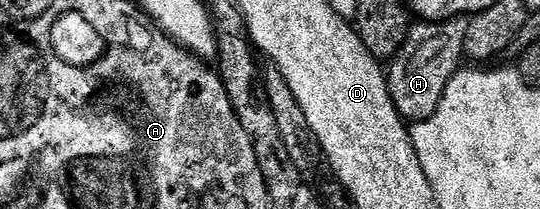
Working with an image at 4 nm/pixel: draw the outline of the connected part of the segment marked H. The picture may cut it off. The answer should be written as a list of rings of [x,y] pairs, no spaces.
[[[462,18],[447,20],[420,20],[409,27],[410,38],[407,38],[395,55],[395,60],[389,65],[387,80],[388,87],[401,115],[406,120],[427,121],[436,113],[444,95],[446,84],[460,69],[461,58],[465,55],[465,36],[467,21]]]

